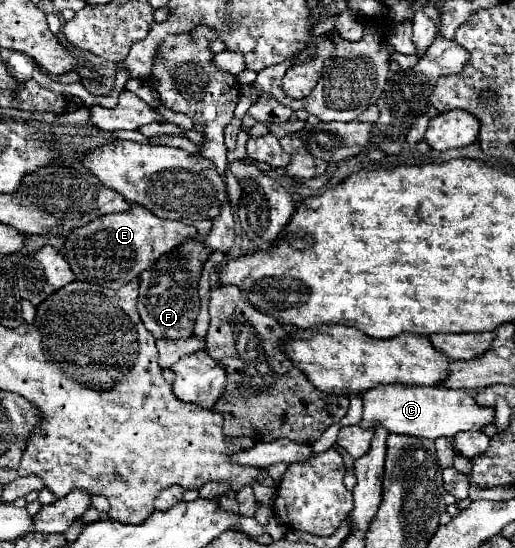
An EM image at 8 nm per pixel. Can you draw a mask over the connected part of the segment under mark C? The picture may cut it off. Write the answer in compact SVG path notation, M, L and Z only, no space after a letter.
M383 385L375 387L363 397L363 419L361 427L369 429L375 423L387 427L389 433L403 433L415 437L455 437L459 431L483 429L495 421L495 409L475 403L475 397L463 389L445 389L445 387L401 387L401 385Z

